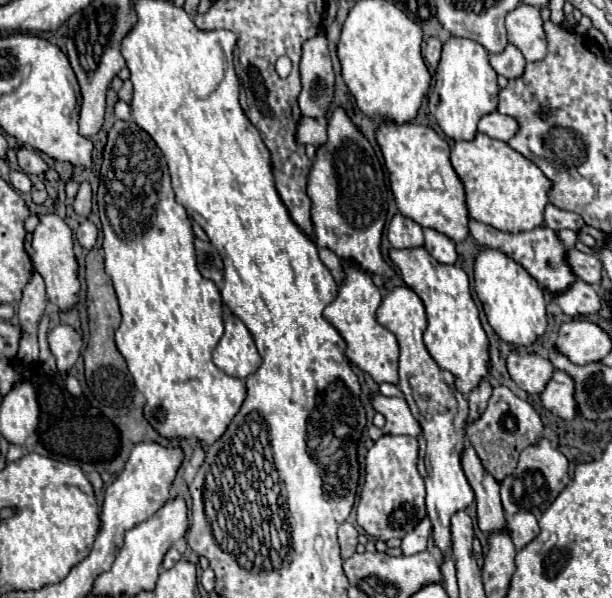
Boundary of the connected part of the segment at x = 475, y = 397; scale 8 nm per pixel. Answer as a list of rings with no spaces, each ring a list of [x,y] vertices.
[[[482,380],[482,382],[480,382],[480,386],[478,386],[476,390],[472,390],[472,392],[470,392],[470,396],[468,396],[470,412],[468,412],[468,420],[466,420],[468,424],[470,424],[472,420],[478,420],[478,418],[482,416],[482,412],[484,412],[484,408],[486,408],[486,404],[488,404],[490,394],[492,394],[492,386],[490,386],[490,382],[488,382],[488,380]]]

